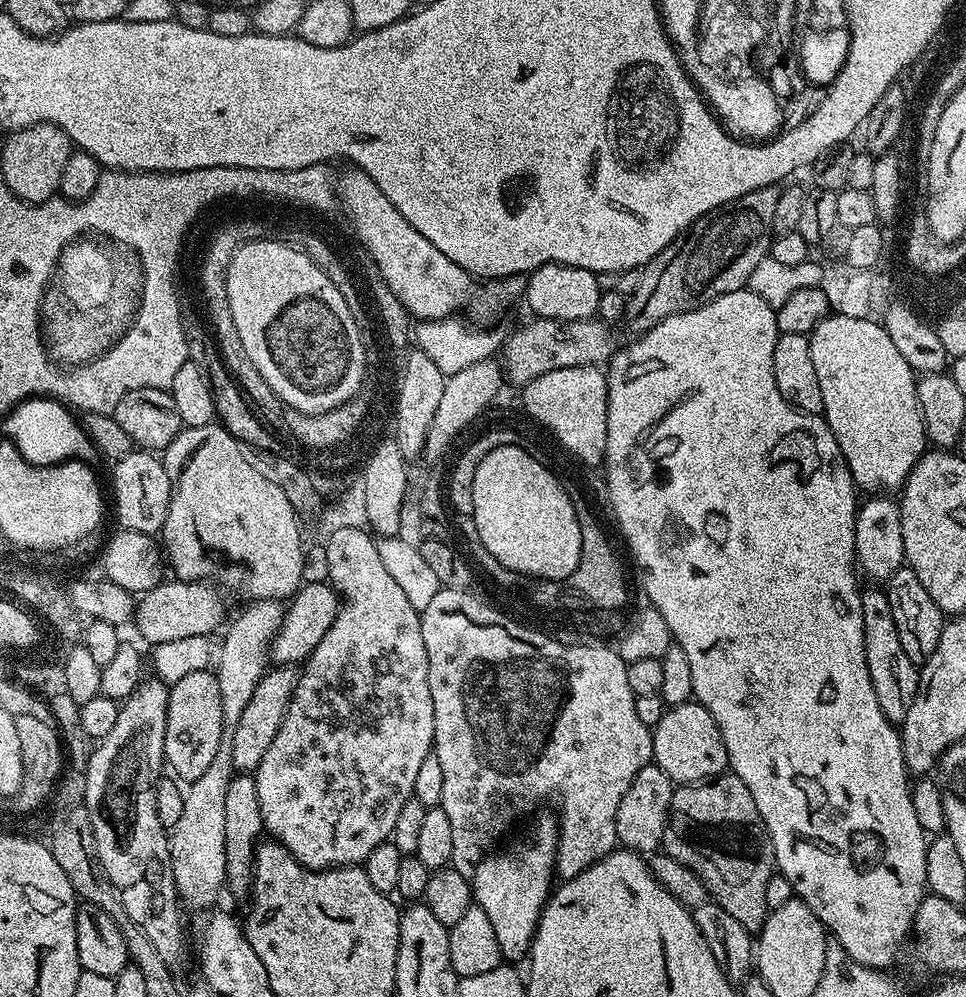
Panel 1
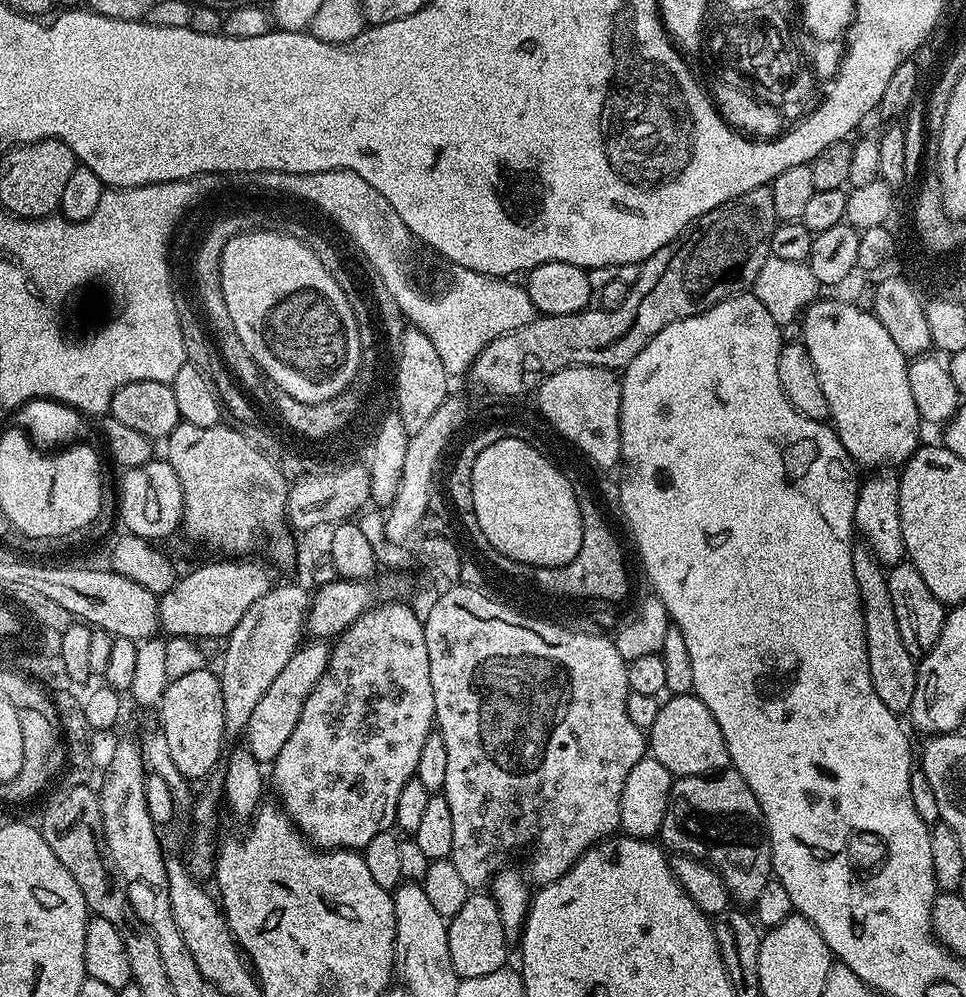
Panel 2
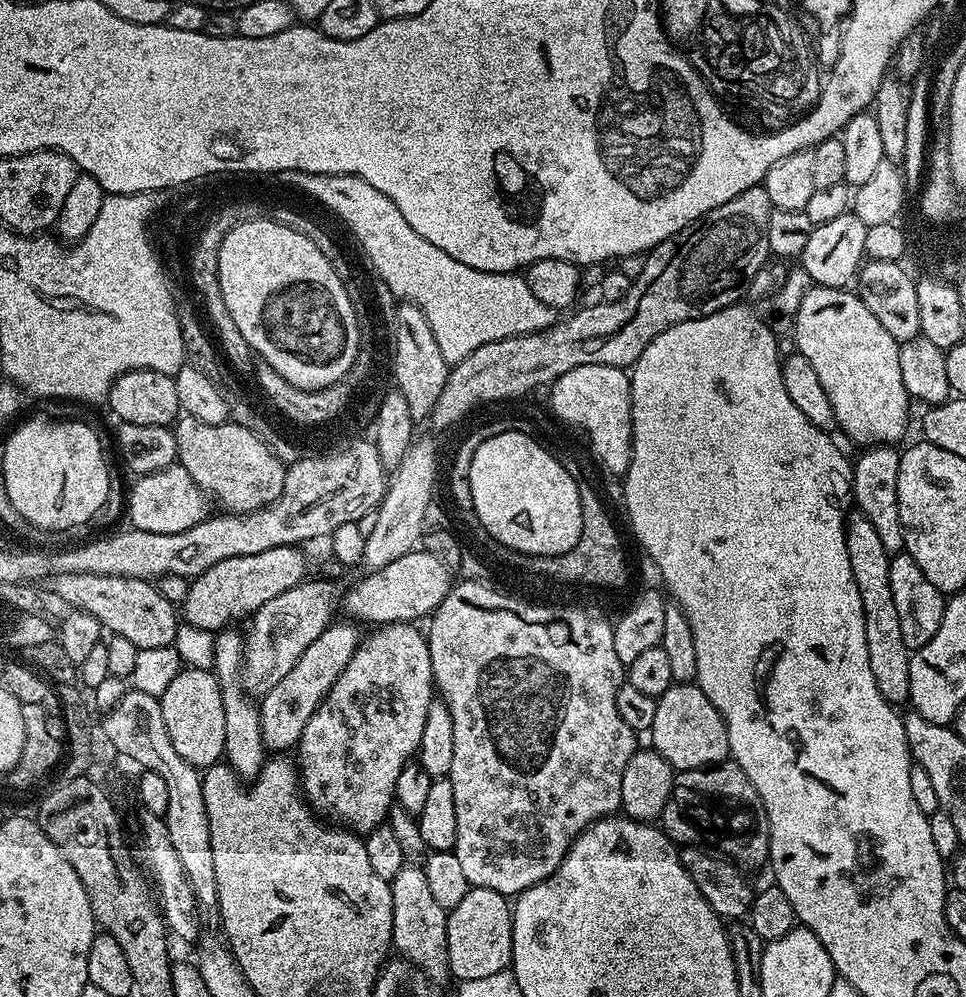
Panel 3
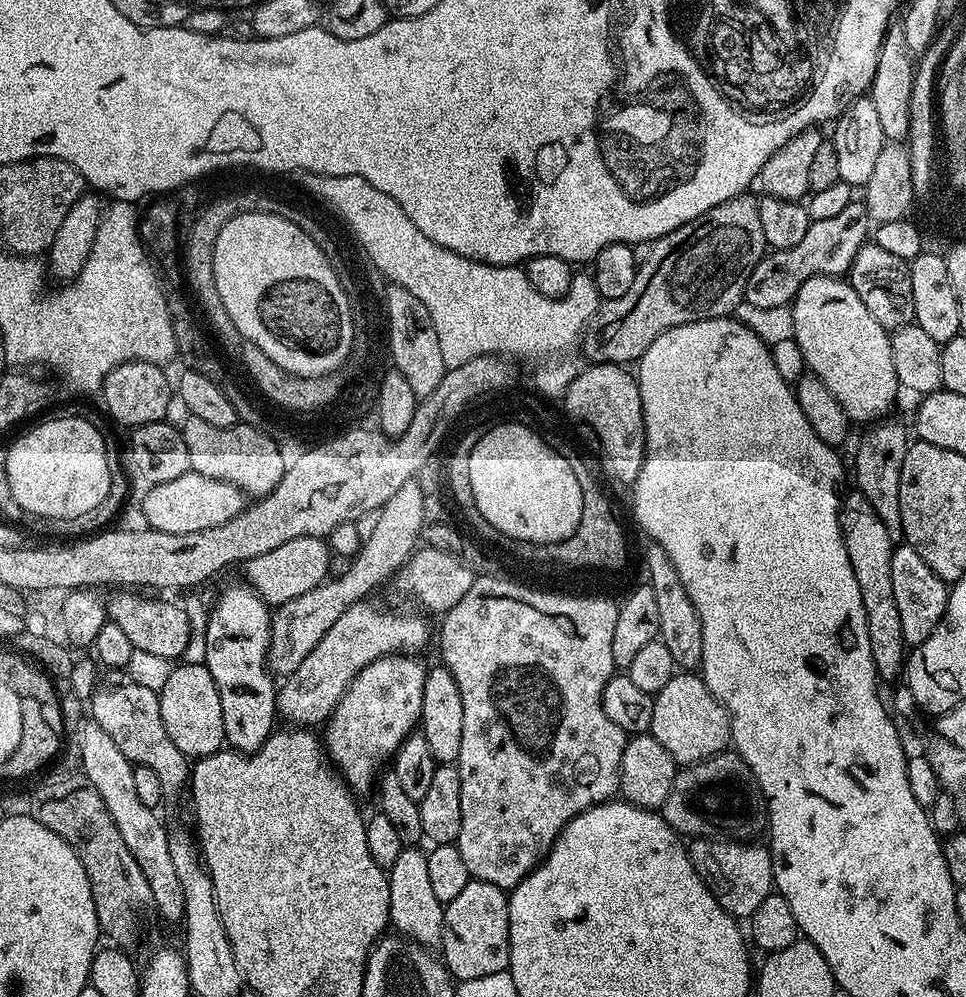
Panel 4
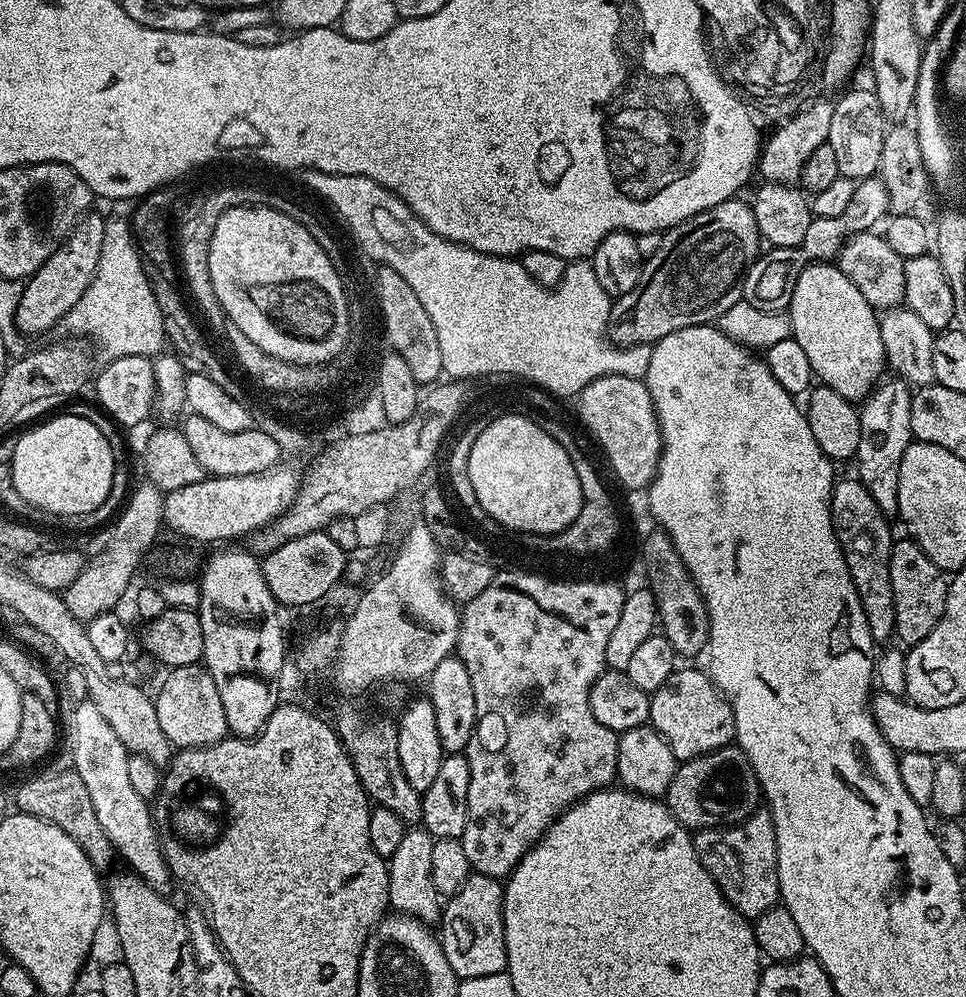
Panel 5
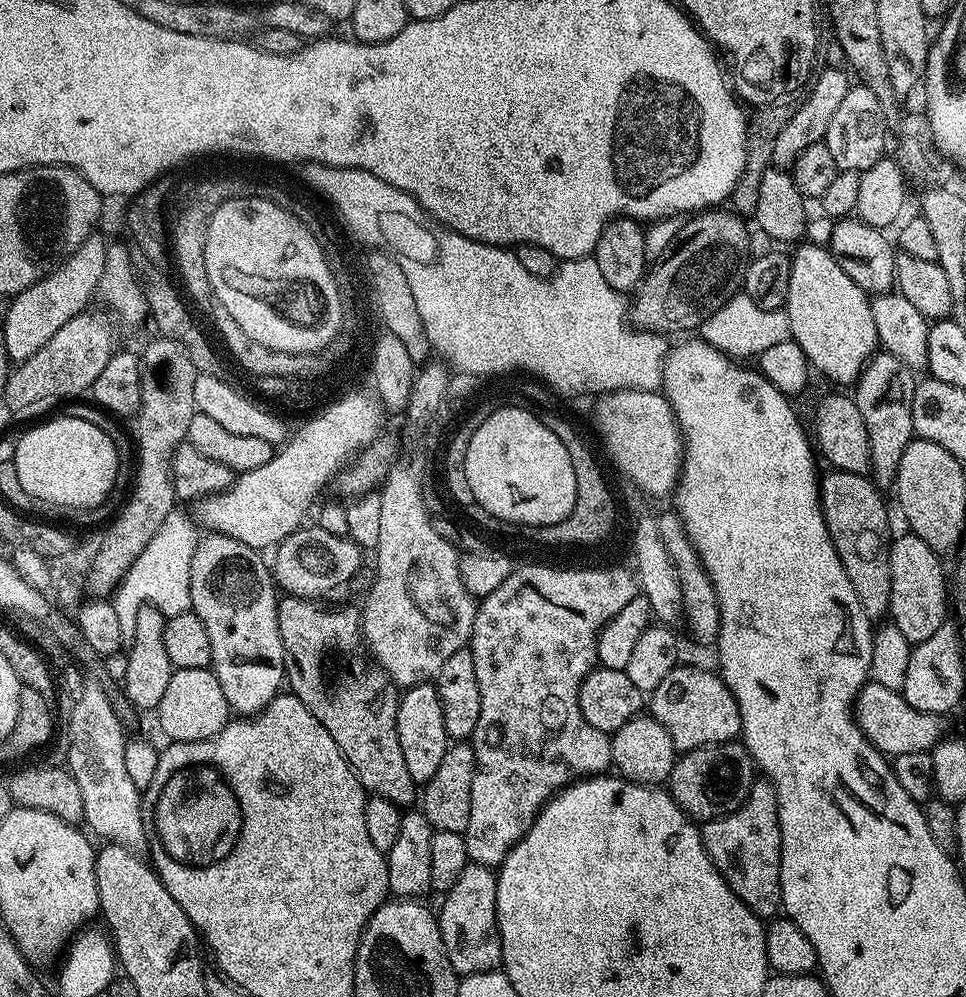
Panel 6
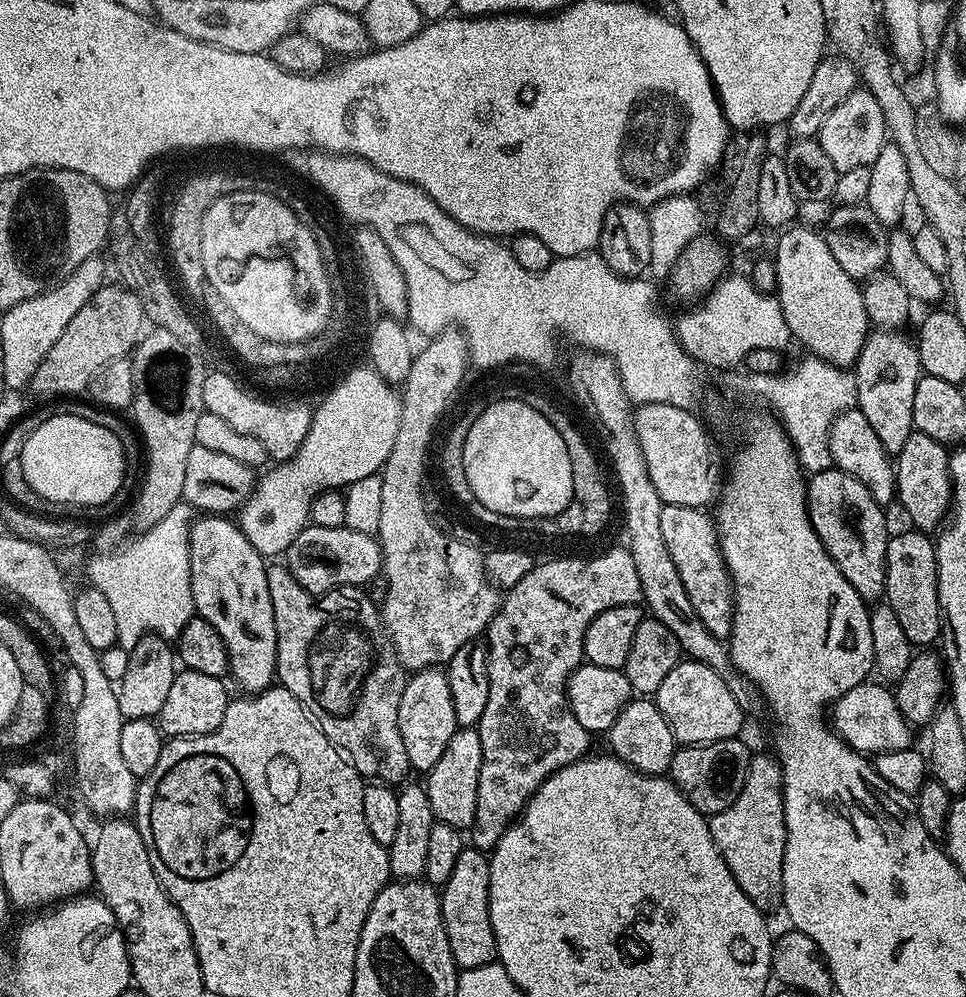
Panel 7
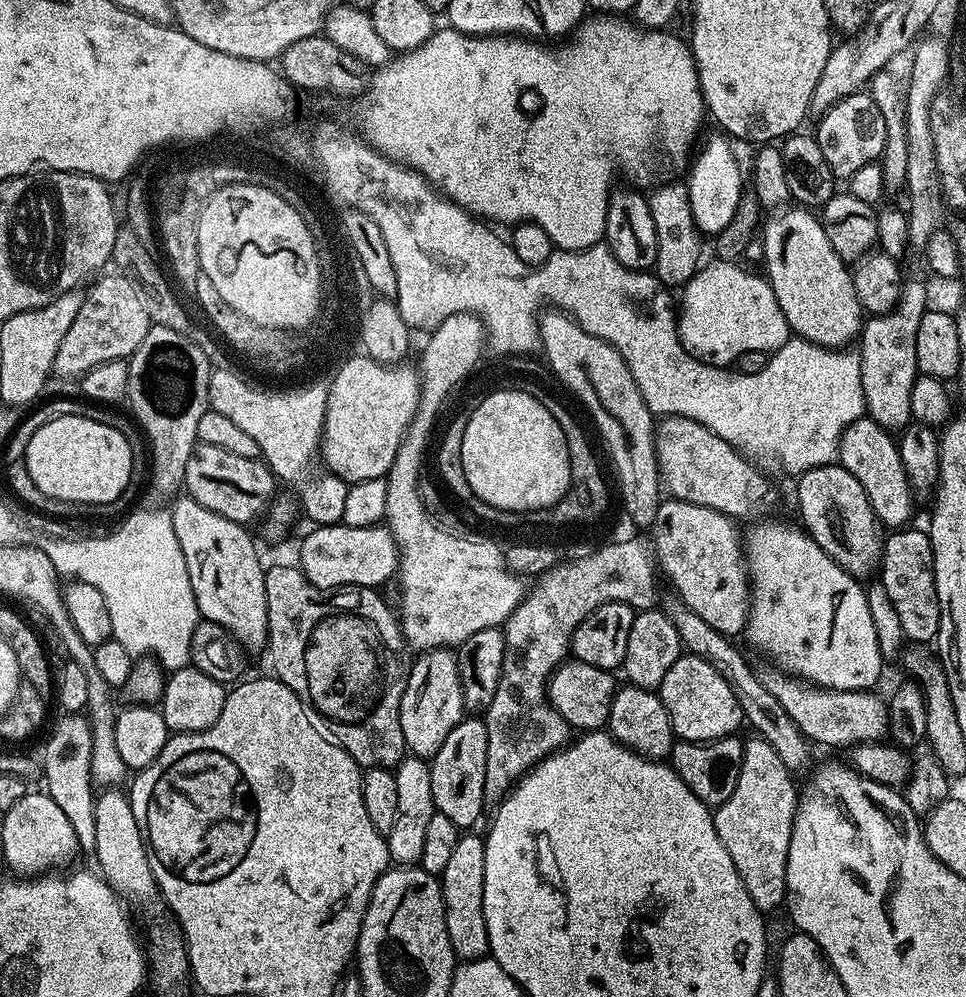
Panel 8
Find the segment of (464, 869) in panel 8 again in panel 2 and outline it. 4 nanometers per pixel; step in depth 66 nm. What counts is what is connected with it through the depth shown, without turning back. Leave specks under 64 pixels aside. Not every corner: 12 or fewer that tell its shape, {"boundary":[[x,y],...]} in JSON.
{"boundary":[[468,895],[448,920],[461,980],[494,974],[510,941],[496,900]]}

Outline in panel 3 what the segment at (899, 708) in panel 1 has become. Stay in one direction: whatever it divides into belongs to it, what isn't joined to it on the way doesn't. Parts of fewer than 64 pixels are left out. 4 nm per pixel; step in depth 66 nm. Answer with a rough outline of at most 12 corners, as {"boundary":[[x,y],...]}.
{"boundary":[[858,510],[844,525],[882,698],[910,690],[910,650],[890,591],[890,554]]}

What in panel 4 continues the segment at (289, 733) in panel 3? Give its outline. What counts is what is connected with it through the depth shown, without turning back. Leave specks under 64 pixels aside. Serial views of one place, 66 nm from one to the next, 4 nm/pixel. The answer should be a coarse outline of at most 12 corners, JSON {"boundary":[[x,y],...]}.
{"boundary":[[362,599],[276,694],[292,726],[323,725],[370,662],[420,654],[425,617]]}

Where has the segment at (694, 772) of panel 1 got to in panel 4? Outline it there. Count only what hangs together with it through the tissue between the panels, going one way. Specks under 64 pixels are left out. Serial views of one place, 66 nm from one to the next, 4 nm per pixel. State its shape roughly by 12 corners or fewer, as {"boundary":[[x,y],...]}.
{"boundary":[[704,677],[656,692],[650,735],[697,764],[732,744],[732,719]]}

